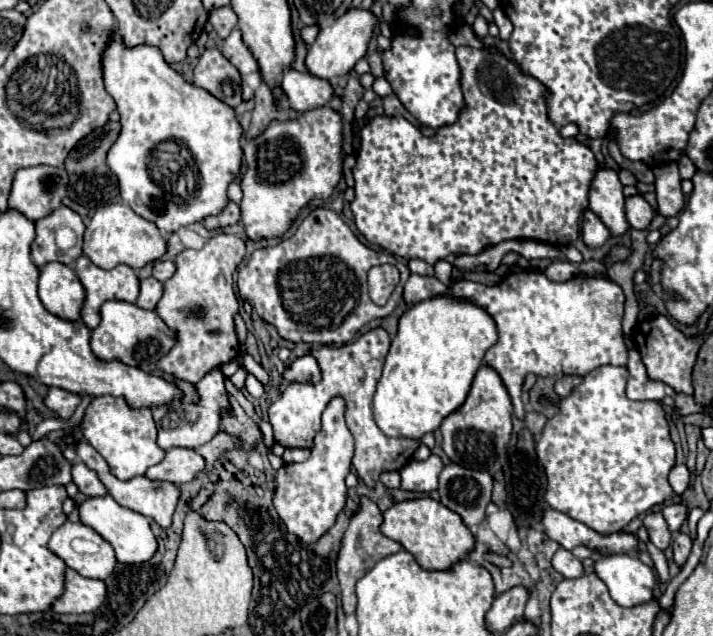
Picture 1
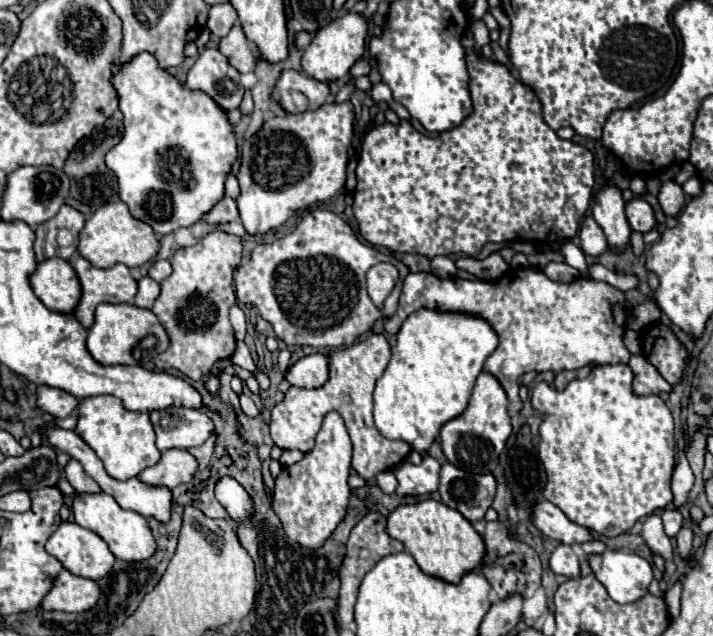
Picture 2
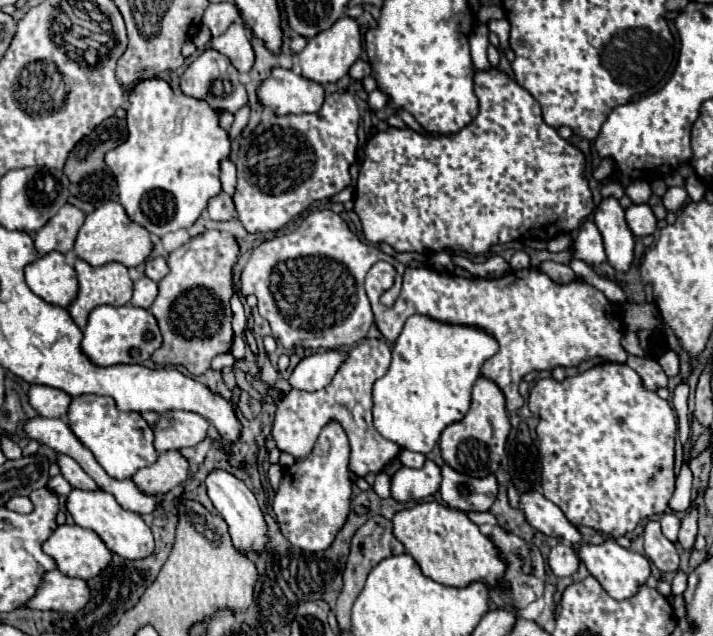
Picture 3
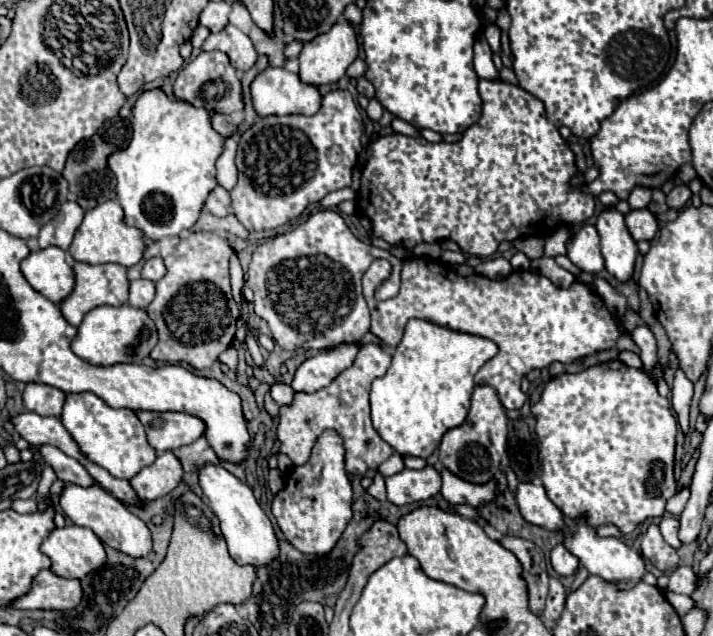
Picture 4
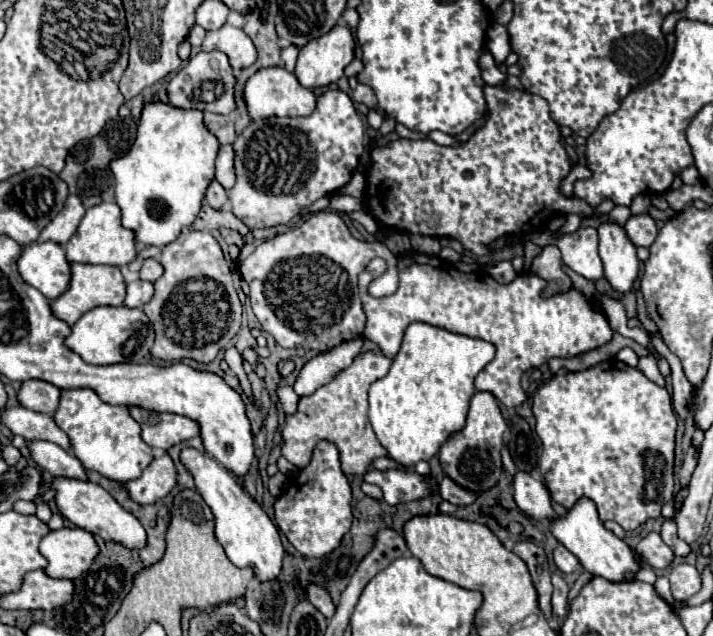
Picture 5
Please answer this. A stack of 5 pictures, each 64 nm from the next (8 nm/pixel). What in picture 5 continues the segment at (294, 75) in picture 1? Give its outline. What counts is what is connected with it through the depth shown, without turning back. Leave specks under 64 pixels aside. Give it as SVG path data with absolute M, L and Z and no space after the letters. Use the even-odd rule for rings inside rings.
M260 68L250 76L242 90L242 100L246 102L252 120L262 120L268 116L310 116L316 108L316 96L312 90L300 86L296 76L284 68Z

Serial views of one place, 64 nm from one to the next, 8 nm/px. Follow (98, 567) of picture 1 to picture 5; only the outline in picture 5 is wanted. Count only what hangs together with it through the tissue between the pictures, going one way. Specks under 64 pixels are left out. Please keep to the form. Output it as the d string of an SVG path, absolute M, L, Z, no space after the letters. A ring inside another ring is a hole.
M62 528L48 532L40 540L40 554L48 560L46 576L74 580L90 568L98 556L94 536L82 528Z

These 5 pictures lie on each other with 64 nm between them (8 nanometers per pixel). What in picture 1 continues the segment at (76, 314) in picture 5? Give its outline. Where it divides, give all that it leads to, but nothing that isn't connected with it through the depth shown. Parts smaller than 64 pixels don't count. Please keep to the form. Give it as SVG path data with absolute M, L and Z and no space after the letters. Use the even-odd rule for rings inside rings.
M80 256L76 260L76 274L86 290L86 300L82 306L82 320L92 330L100 322L100 306L108 300L136 302L140 292L140 282L134 270L126 264L118 264L112 270L102 270L90 262L90 258Z

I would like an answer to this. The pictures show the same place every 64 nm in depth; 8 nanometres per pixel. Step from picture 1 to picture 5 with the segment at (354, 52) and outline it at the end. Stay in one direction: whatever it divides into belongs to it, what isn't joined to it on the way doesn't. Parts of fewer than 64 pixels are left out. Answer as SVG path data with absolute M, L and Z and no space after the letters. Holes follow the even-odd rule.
M334 26L318 40L310 40L296 60L296 78L304 88L322 88L338 82L354 58L354 38L348 26Z

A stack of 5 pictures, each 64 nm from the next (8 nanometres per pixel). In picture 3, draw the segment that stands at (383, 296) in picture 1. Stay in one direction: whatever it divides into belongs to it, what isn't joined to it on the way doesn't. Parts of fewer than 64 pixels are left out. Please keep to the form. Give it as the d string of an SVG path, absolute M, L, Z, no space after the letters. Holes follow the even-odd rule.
M376 262L365 277L364 288L374 312L376 328L390 342L402 332L406 318L412 314L430 316L446 324L464 324L480 328L494 336L500 350L490 358L480 376L492 380L506 398L508 412L518 410L524 398L518 392L520 380L532 370L552 370L556 366L578 366L594 356L606 362L626 362L626 350L620 344L624 334L622 312L616 310L608 298L594 286L574 280L570 284L556 284L536 268L510 272L498 280L484 278L460 278L454 274L440 274L432 266L406 268L402 292L398 300L388 306L376 306L384 290L394 282L394 266L388 262Z

